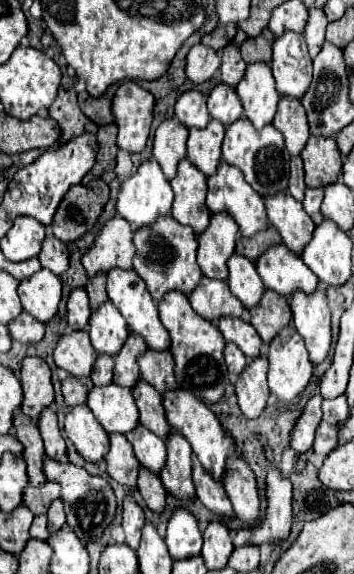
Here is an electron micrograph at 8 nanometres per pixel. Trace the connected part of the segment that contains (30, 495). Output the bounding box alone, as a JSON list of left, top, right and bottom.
[24,481,60,515]

